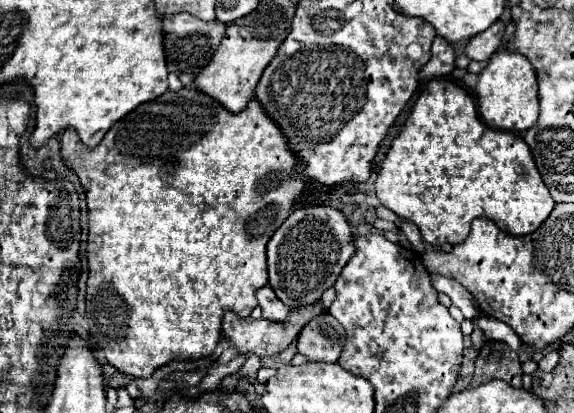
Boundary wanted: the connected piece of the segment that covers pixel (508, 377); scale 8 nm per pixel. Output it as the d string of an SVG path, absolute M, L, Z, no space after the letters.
M486 342L476 358L474 364L474 378L472 386L486 384L488 380L500 378L512 388L522 386L522 368L516 351L510 350L502 342Z

